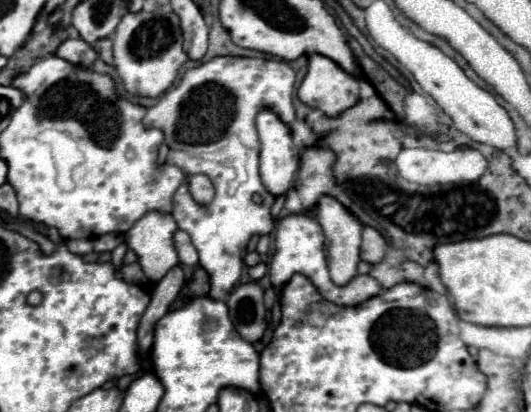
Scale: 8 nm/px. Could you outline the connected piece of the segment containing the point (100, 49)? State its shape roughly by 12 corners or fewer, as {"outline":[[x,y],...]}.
{"outline":[[98,41],[94,45],[94,51],[98,57],[112,65],[112,43]]}

